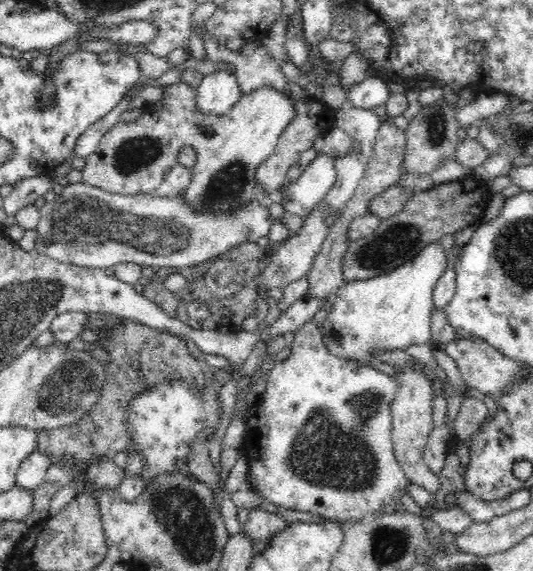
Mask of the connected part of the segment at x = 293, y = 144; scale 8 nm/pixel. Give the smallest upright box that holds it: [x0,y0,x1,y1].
[255,96,335,196]

